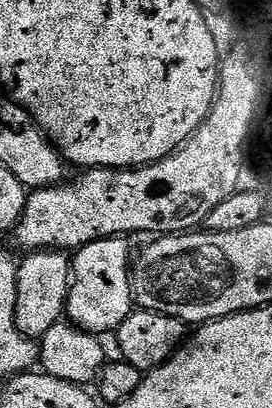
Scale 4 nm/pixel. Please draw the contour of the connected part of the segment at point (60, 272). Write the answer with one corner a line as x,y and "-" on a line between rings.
36,250
18,262
16,276
16,328
26,338
40,340
52,324
63,321
66,297
70,294
72,258
61,250

